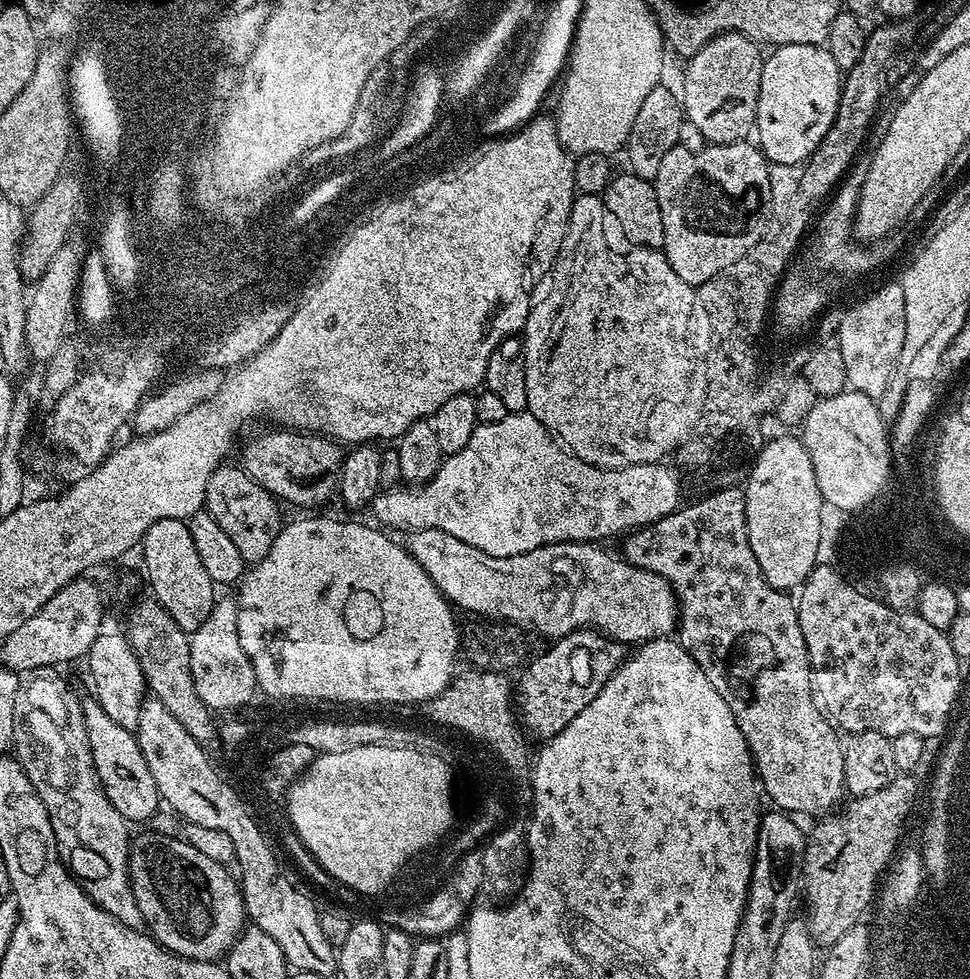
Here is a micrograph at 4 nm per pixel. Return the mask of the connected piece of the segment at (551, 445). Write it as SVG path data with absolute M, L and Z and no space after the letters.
M525 410L511 413L502 418L502 422L477 424L474 434L470 434L470 442L466 442L462 450L441 459L434 478L419 487L397 486L381 491L372 501L370 511L381 520L379 523L385 529L446 530L446 534L462 538L462 542L482 550L482 554L510 558L547 544L604 542L607 536L619 537L648 524L660 524L682 504L681 473L666 465L659 462L625 468L599 468L561 446L557 437Z

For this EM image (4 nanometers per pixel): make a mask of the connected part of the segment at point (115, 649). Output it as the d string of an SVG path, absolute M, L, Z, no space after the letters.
M99 635L87 652L87 662L92 686L96 690L94 699L102 706L102 710L106 710L106 714L110 714L110 718L114 718L114 722L118 722L118 726L134 730L146 699L146 683L142 666L128 645L127 635Z

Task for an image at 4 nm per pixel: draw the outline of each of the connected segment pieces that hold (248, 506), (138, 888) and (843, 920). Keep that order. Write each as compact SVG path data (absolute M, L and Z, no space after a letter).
M223 464L216 468L214 474L210 476L210 480L206 486L206 498L204 499L205 511L218 522L218 526L226 531L226 534L233 539L234 546L238 549L246 564L253 564L261 561L262 558L270 552L275 538L277 538L282 527L282 519L280 520L280 512L278 510L279 503L276 498L269 494L262 485L256 480L250 478L239 465Z
M144 830L144 833L137 840L135 837L128 849L128 877L134 890L134 902L138 902L138 910L142 914L147 931L152 939L157 940L162 947L168 949L176 956L185 956L187 960L219 961L228 954L245 927L244 895L240 892L239 883L236 883L234 878L230 876L225 865L214 862L214 858L206 858L206 854L202 854L202 850L198 850L193 844L189 844L187 839L181 838L179 835L168 837L151 830Z
M896 787L849 799L848 809L846 804L839 814L828 814L815 821L816 829L804 845L802 896L808 899L806 923L817 945L838 942L850 926L861 923L860 915L871 906L875 896L877 899L876 883L896 852L904 819L912 808L911 794Z

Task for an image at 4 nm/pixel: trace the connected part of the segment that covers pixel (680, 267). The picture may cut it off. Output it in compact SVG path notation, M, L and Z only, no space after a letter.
M709 143L696 152L677 146L658 166L654 183L662 214L662 251L682 282L705 284L726 266L734 266L750 246L765 239L770 162L755 143L750 143Z

